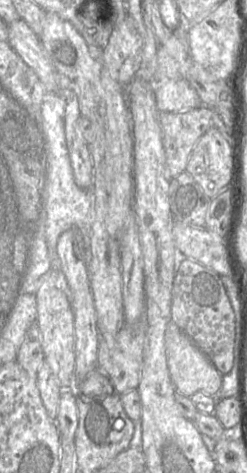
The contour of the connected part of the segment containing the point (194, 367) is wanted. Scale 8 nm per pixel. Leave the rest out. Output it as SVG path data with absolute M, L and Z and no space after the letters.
M171 320L165 329L164 343L170 378L177 393L187 397L196 392L214 396L220 391L223 374L216 369L208 357Z

